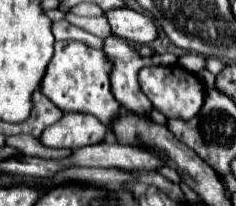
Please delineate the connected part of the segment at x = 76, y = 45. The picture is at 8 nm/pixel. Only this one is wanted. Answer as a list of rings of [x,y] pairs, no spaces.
[[[75,40],[55,42],[55,54],[41,80],[41,92],[63,112],[93,114],[111,132],[113,122],[121,116],[121,104],[115,100],[111,92],[111,82],[109,82],[111,70],[113,70],[113,62],[107,58],[103,50],[95,50]]]

